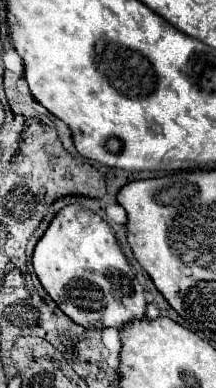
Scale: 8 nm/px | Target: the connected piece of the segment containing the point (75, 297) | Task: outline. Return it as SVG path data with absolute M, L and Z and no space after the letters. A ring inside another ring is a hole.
M65 205L37 241L31 263L57 307L85 329L121 329L131 319L145 317L145 289L135 279L111 227L89 209Z

